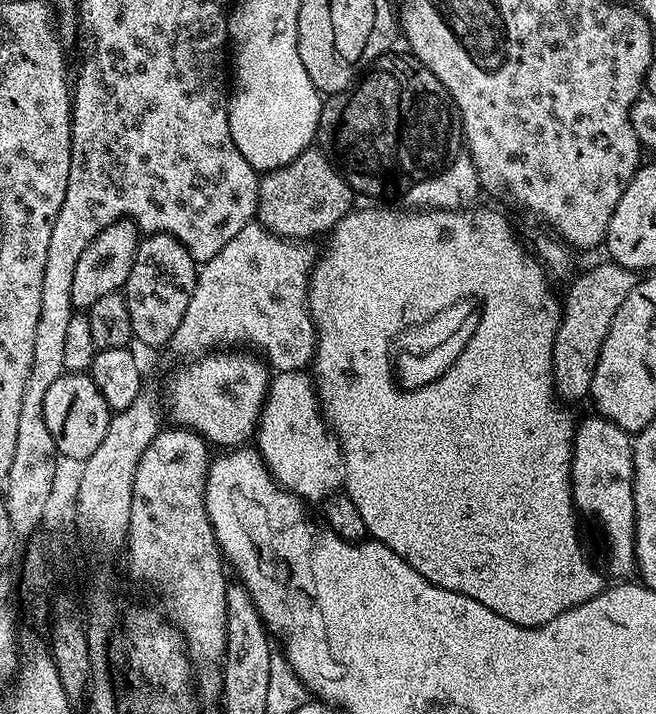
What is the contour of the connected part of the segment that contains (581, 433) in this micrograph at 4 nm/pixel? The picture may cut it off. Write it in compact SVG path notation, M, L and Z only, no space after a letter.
M591 414L579 421L576 438L572 441L572 503L581 513L588 513L596 519L604 535L604 548L608 551L608 572L612 578L628 578L637 571L636 567L636 515L634 514L634 490L632 489L632 441L629 433L599 414Z

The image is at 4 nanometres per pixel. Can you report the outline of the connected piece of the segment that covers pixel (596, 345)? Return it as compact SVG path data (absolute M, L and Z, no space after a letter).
M615 262L607 263L596 264L580 277L577 275L571 281L573 284L568 290L568 297L562 300L562 315L552 351L552 385L556 387L557 397L564 402L580 400L583 396L585 399L591 393L594 366L610 330L610 322L618 306L626 302L626 294L634 290L638 279L637 269Z

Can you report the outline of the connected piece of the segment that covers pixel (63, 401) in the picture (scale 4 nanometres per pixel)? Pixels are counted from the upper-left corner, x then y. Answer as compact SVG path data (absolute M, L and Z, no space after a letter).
M65 371L58 382L52 383L50 390L46 390L44 403L46 427L54 437L54 446L61 457L68 460L83 462L98 450L102 438L106 438L106 430L110 426L114 415L108 407L106 398L102 398L102 390L92 381L88 372Z

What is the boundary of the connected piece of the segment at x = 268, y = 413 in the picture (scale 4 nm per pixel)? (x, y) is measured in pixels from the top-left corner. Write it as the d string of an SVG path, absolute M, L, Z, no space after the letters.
M307 371L276 372L271 377L254 444L276 483L305 502L323 502L344 483L340 442L320 411L316 386Z

